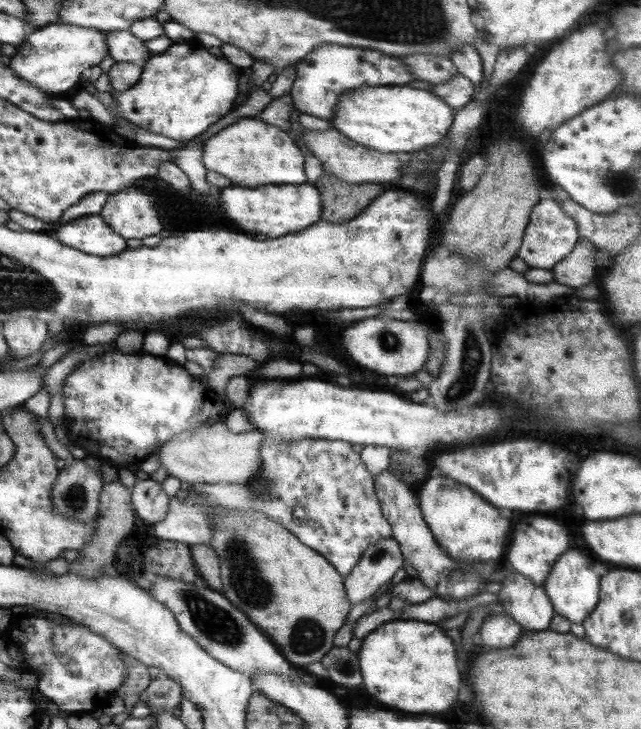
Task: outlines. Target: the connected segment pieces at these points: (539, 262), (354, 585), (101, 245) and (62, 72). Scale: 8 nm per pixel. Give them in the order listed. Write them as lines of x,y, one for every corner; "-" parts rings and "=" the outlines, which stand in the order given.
544,196
538,204
535,204
529,217
529,226
525,228
524,243
517,256
522,258
529,267
551,270
562,259
565,259
582,239
577,221
566,212
562,212
559,204
550,196
=
393,537
382,539
376,545
368,547
360,562
350,572
350,576
345,578
345,597
349,600
349,603
356,606
360,602
378,597
381,594
380,588
388,581
392,581
397,570
403,568
404,561
405,557
401,551
401,544
398,544
398,541
=
99,214
82,216
62,226
58,240
92,256
114,256
122,252
122,246
127,249
125,238
114,232
=
54,23
38,30
29,30
26,38
19,44
17,53
11,56
9,67
42,93
60,96
63,93
81,89
82,71
100,64
109,55
105,41
106,33
90,28

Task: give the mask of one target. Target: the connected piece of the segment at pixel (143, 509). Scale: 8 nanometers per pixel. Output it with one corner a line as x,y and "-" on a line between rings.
150,478
136,481
131,489
131,502
136,514
148,524
163,521
169,513
168,495
159,482

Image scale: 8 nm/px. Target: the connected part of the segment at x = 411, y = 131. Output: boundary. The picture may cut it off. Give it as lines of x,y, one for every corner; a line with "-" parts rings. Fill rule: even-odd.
362,86
348,94
342,94
338,104
335,105
334,114
328,120
338,132
350,137
354,142
380,152
409,153
426,147
432,147
434,143
445,139
450,125
453,124
453,116
456,112
446,101
435,96
426,87
421,86

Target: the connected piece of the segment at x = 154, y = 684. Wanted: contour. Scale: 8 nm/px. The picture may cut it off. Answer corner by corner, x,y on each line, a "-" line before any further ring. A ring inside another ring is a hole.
163,671
151,680
149,687
141,692
140,702
147,705
150,713
171,712
181,703
181,686

